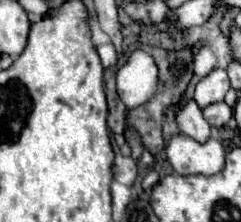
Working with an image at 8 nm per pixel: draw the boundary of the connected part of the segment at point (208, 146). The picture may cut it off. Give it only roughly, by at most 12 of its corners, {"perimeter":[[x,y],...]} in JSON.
{"perimeter":[[176,134],[166,146],[172,168],[210,176],[224,168],[224,144]]}

